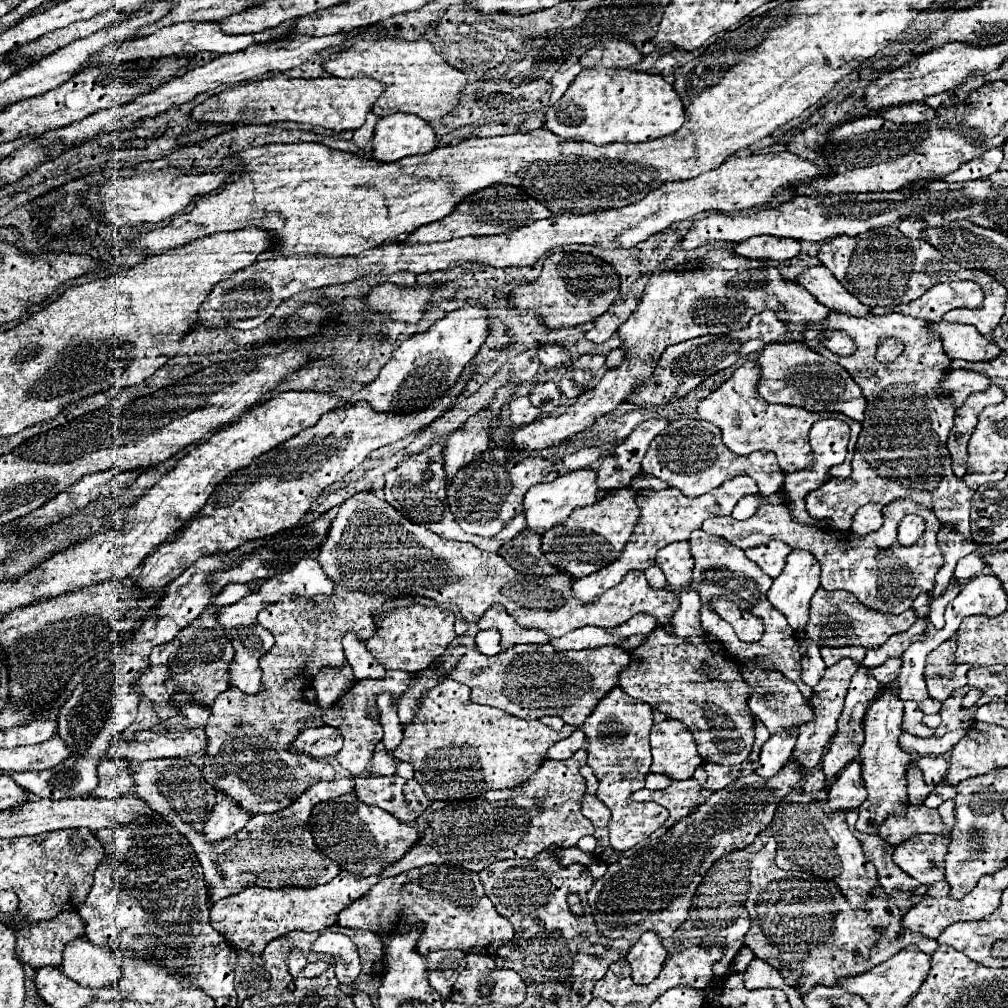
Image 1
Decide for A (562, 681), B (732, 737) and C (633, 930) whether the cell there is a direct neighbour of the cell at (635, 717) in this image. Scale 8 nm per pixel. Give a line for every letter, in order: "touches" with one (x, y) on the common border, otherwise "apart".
A: touches (597, 703)
B: touches (635, 698)
C: touches (635, 847)

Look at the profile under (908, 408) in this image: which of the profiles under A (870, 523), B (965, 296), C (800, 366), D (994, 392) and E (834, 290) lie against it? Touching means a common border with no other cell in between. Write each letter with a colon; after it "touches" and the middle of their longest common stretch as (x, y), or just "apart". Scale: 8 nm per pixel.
A: touches (862, 506)
B: touches (918, 318)
C: touches (853, 380)
D: touches (949, 451)
E: touches (849, 314)

